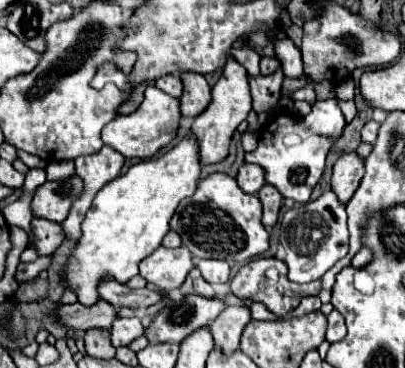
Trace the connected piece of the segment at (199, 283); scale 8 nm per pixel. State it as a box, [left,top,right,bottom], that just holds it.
[195,276,217,298]

